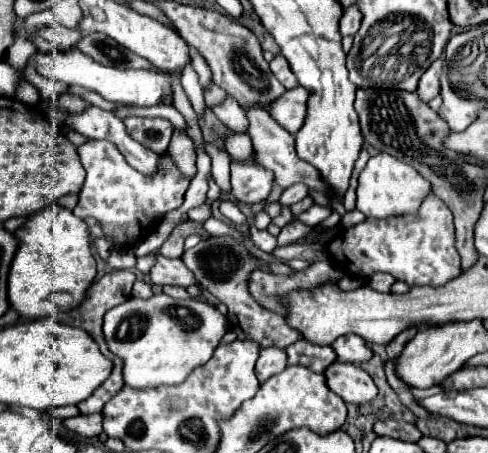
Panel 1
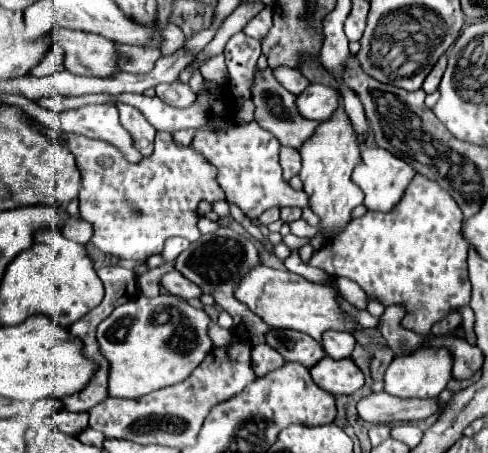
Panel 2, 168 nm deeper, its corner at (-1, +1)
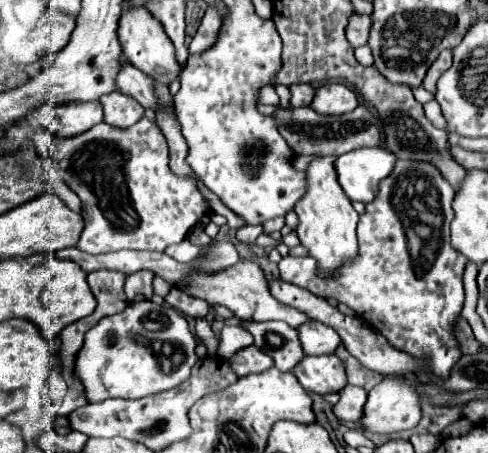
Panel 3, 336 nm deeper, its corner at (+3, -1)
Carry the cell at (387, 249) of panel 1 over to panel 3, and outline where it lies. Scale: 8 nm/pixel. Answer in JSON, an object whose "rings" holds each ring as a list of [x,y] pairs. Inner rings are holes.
{"rings":[[[398,160],[396,166],[394,166],[394,170],[392,170],[392,174],[390,174],[388,178],[384,178],[384,182],[380,182],[380,192],[376,194],[376,198],[374,198],[370,204],[366,204],[366,212],[360,216],[360,222],[358,222],[360,254],[358,254],[356,262],[352,260],[348,266],[342,266],[340,270],[336,270],[336,274],[334,274],[332,278],[318,278],[318,274],[316,274],[316,260],[312,260],[310,256],[306,256],[306,258],[284,256],[284,258],[280,260],[280,264],[278,264],[278,266],[280,266],[280,278],[286,280],[286,282],[292,282],[292,284],[296,284],[296,286],[302,286],[302,288],[310,290],[312,294],[316,294],[316,296],[320,296],[320,298],[336,298],[338,302],[342,302],[342,304],[346,304],[348,308],[352,308],[352,310],[358,314],[358,318],[362,318],[362,320],[364,320],[368,326],[372,326],[378,334],[384,334],[384,338],[390,342],[390,346],[394,346],[394,348],[400,350],[400,352],[410,354],[410,356],[416,358],[416,360],[424,360],[424,362],[426,362],[426,364],[424,364],[426,370],[414,372],[416,378],[418,378],[420,382],[430,384],[430,374],[432,374],[432,380],[436,380],[436,378],[450,378],[452,366],[454,366],[454,364],[460,360],[460,356],[462,356],[460,344],[458,344],[458,340],[456,340],[456,336],[454,336],[454,324],[456,324],[456,320],[460,318],[460,312],[462,312],[462,306],[464,306],[462,272],[464,272],[464,266],[466,266],[466,262],[468,262],[458,250],[454,250],[454,248],[450,246],[448,234],[450,234],[450,222],[452,222],[452,218],[454,218],[454,210],[452,210],[452,186],[448,186],[448,180],[440,174],[440,170],[436,170],[436,166],[432,166],[430,162],[402,162],[402,160]]]}

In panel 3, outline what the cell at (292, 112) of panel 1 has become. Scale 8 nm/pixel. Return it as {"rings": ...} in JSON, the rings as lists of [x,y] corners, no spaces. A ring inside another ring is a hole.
{"rings":[[[328,82],[316,90],[312,110],[316,110],[318,114],[346,114],[358,104],[360,98],[350,86],[342,82]]]}

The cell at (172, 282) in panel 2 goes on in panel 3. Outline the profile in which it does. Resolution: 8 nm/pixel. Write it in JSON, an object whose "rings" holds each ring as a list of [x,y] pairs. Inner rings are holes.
{"rings":[[[170,290],[170,294],[166,296],[166,304],[170,304],[174,310],[186,314],[186,316],[192,316],[192,318],[204,318],[210,310],[208,302],[200,300],[200,298],[192,298],[192,296],[186,296],[184,292],[180,290]]]}

